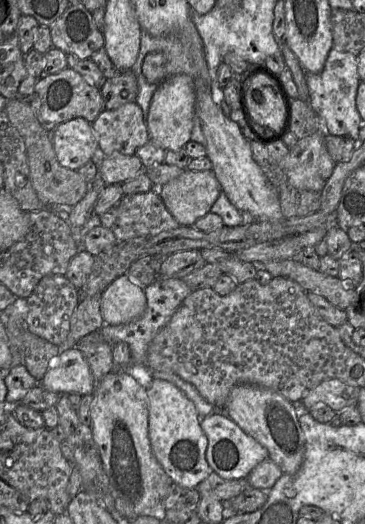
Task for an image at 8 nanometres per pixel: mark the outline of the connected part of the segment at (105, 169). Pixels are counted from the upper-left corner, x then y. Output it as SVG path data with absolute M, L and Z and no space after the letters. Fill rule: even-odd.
M112 154L104 157L99 166L99 176L106 185L122 184L143 172L145 167L136 154Z

